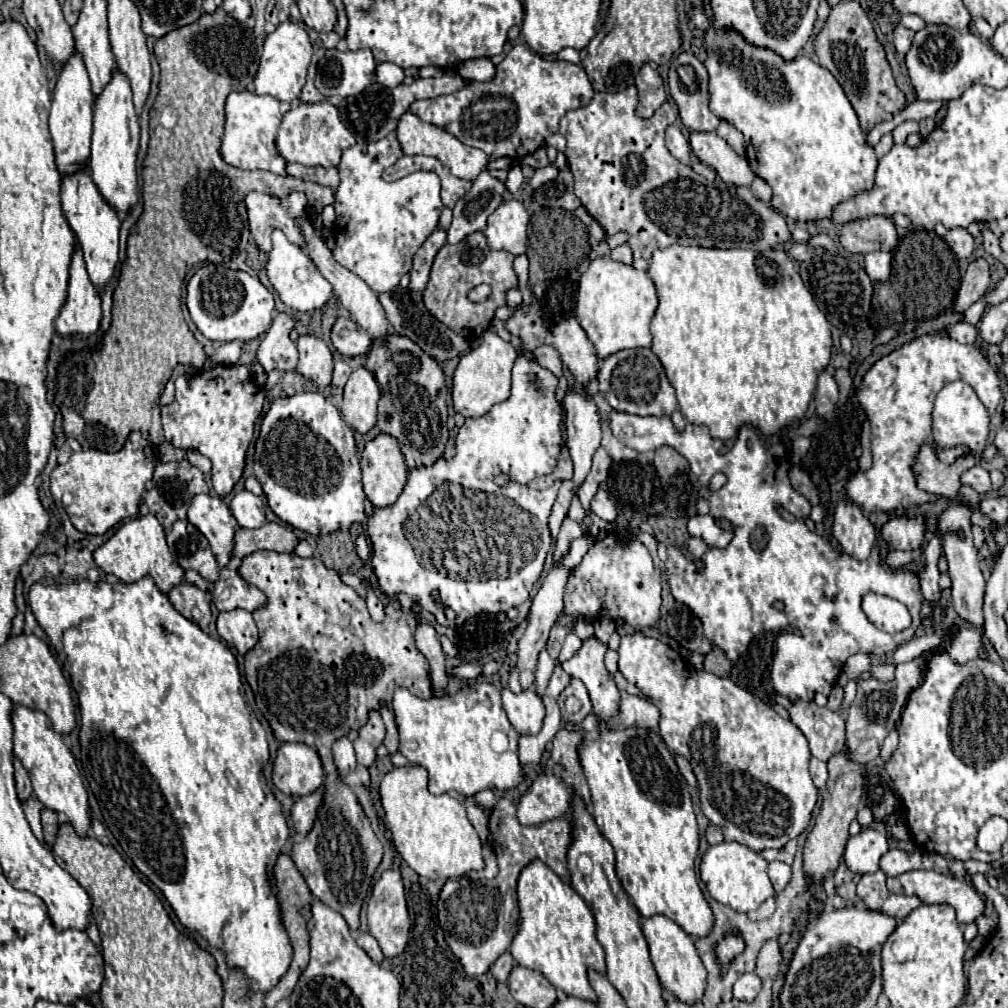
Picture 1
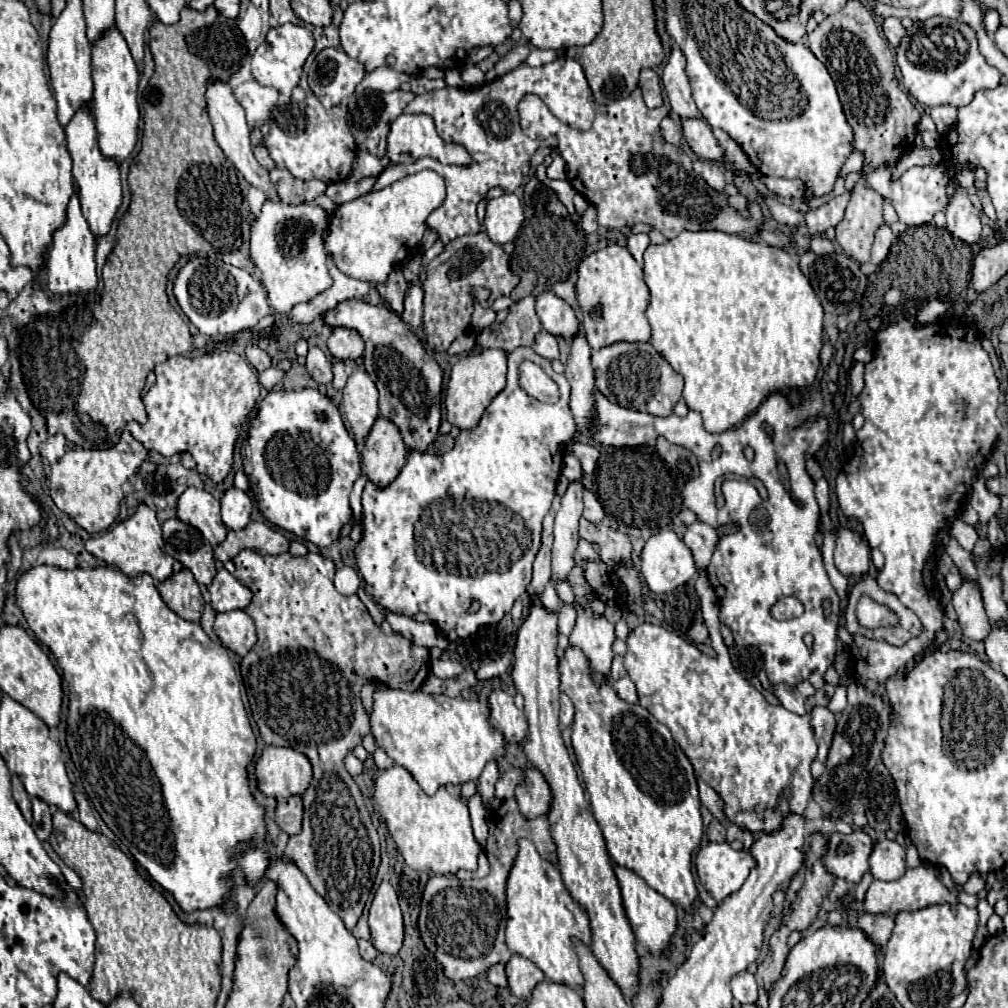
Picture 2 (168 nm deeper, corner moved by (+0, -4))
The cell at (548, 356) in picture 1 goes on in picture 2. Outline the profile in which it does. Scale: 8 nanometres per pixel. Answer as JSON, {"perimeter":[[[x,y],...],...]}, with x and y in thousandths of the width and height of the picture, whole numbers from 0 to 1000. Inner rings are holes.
{"perimeter":[[[537,326],[529,338],[529,346],[533,350],[537,350],[539,354],[545,354],[547,358],[555,354],[555,348],[553,348],[553,334],[543,330],[541,326]]]}

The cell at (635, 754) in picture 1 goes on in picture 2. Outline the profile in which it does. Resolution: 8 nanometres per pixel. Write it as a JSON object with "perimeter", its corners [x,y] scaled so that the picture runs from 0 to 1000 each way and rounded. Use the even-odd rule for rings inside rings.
{"perimeter":[[[564,640],[561,644],[561,650],[555,656],[555,666],[557,686],[563,688],[570,699],[570,713],[566,719],[568,745],[572,749],[586,803],[598,824],[606,852],[612,858],[630,864],[642,874],[644,880],[664,890],[664,894],[668,894],[670,898],[684,902],[691,892],[691,882],[686,866],[686,846],[693,838],[697,828],[693,807],[695,797],[691,787],[691,773],[688,771],[688,759],[674,743],[674,739],[670,739],[666,725],[658,717],[654,717],[640,701],[614,693],[602,672],[588,672],[588,664],[574,642]]]}

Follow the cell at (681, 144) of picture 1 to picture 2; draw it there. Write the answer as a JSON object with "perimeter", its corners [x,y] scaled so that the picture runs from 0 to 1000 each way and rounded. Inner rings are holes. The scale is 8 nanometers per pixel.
{"perimeter":[[[660,116],[660,118],[656,120],[656,134],[658,134],[660,140],[664,140],[666,144],[674,144],[674,140],[676,140],[676,128],[674,128],[674,124],[672,124],[666,116]]]}

